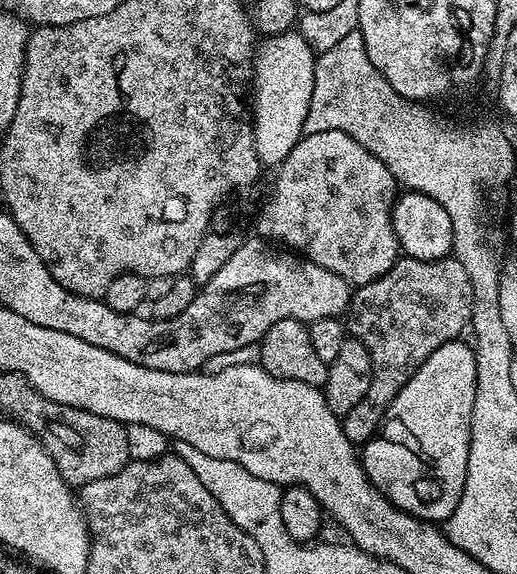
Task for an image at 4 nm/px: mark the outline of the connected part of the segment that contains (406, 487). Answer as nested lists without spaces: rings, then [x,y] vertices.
[[[457,339],[450,343],[442,343],[418,371],[398,391],[398,395],[390,403],[380,421],[380,428],[370,440],[362,446],[362,460],[366,475],[374,483],[374,487],[390,498],[402,511],[419,521],[443,523],[458,507],[458,499],[462,499],[462,487],[466,487],[466,463],[470,459],[470,427],[472,412],[476,398],[476,350],[467,340]]]

